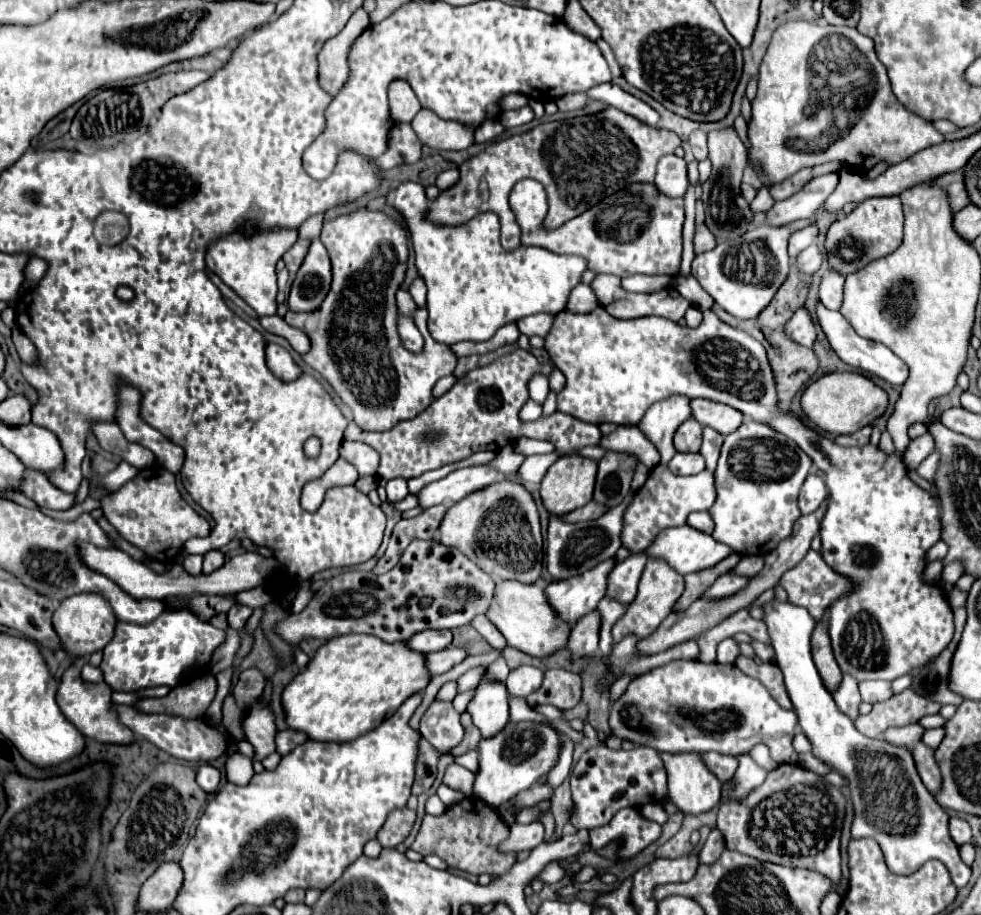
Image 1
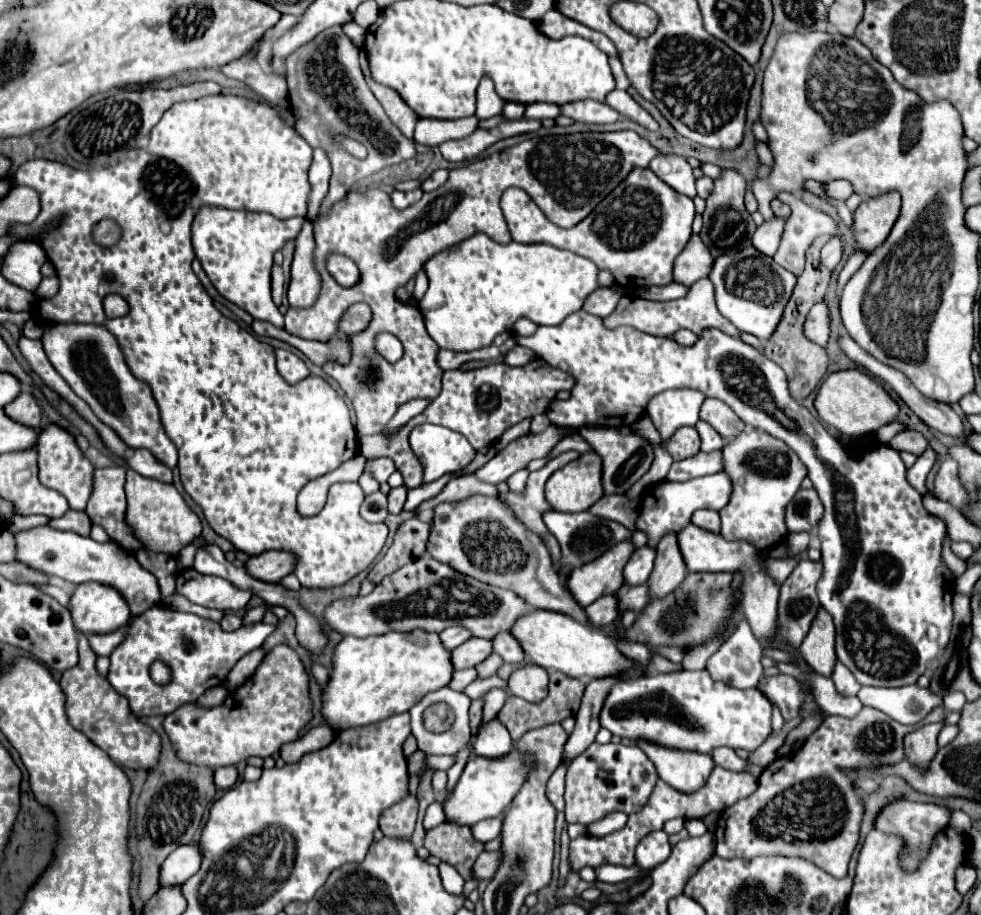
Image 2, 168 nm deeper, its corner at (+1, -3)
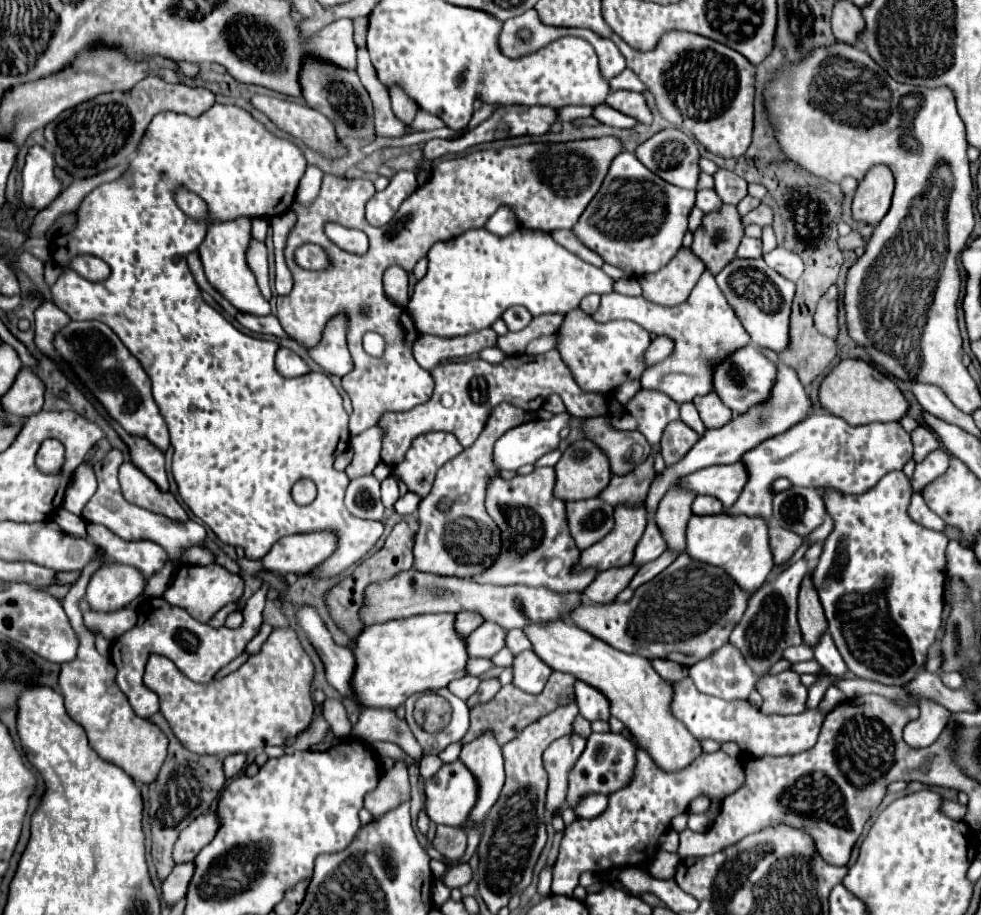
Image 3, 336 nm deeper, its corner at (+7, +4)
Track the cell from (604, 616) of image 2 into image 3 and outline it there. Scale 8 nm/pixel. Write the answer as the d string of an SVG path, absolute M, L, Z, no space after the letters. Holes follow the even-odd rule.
M626 565L622 569L608 569L594 577L594 581L582 591L584 597L596 605L606 605L616 599L616 595L628 587L636 573L636 565Z

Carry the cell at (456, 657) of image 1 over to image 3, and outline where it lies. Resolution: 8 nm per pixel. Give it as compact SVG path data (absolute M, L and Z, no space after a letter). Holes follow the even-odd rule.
M484 621L474 633L466 637L466 651L470 657L492 657L504 647L506 631L496 623Z

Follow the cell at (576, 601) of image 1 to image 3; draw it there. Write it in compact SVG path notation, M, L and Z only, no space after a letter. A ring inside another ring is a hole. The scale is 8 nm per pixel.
M644 505L616 507L614 519L614 529L604 539L580 553L580 559L574 567L576 571L592 569L596 573L602 573L610 567L624 567L632 563L634 547L646 527L646 509Z

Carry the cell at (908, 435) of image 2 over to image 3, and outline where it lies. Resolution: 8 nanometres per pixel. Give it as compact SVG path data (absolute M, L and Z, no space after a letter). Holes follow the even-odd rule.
M918 425L910 435L912 435L912 443L914 443L914 461L916 463L920 463L930 451L940 447L938 437L924 425Z

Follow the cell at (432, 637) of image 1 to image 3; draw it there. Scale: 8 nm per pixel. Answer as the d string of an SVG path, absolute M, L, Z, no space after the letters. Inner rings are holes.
M462 611L456 615L454 621L454 629L458 631L458 635L468 637L476 627L480 627L480 623L484 623L484 619L478 613L470 613L470 611Z

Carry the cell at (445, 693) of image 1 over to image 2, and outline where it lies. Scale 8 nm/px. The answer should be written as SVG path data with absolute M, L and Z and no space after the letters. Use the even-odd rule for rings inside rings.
M468 668L468 670L456 670L454 672L454 678L452 678L452 682L450 682L450 686L454 688L454 690L464 690L470 682L474 682L478 678L478 672L476 672L476 668Z

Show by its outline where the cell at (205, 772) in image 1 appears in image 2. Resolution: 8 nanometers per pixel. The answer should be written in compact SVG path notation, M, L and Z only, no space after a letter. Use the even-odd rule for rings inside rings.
M224 766L224 768L218 768L218 770L214 772L214 782L216 782L216 786L222 788L222 790L232 788L232 786L236 784L236 780L238 780L238 770L236 770L236 766Z

